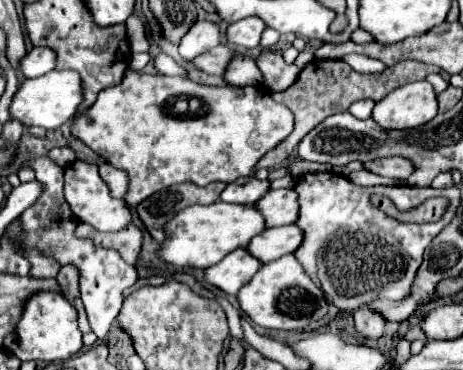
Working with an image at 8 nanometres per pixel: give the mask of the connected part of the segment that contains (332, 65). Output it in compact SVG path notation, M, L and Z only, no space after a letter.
M315 58L313 62L309 62L301 70L301 74L295 80L295 86L291 88L291 92L287 88L285 92L271 94L273 100L277 100L279 104L285 104L293 112L293 116L295 116L295 130L281 144L277 144L277 148L273 148L273 152L265 154L257 162L255 170L259 170L259 168L275 168L275 166L283 164L291 156L291 152L297 148L301 138L307 132L311 132L319 122L323 122L327 116L337 114L337 112L345 112L353 102L357 102L361 98L371 98L371 100L379 102L381 98L385 98L395 88L399 88L399 86L403 86L407 82L425 80L425 76L433 74L433 72L439 72L439 68L437 66L429 66L429 64L421 64L421 62L413 62L413 60L403 60L397 66L387 68L383 74L359 74L349 64L345 64L343 60L317 60Z

